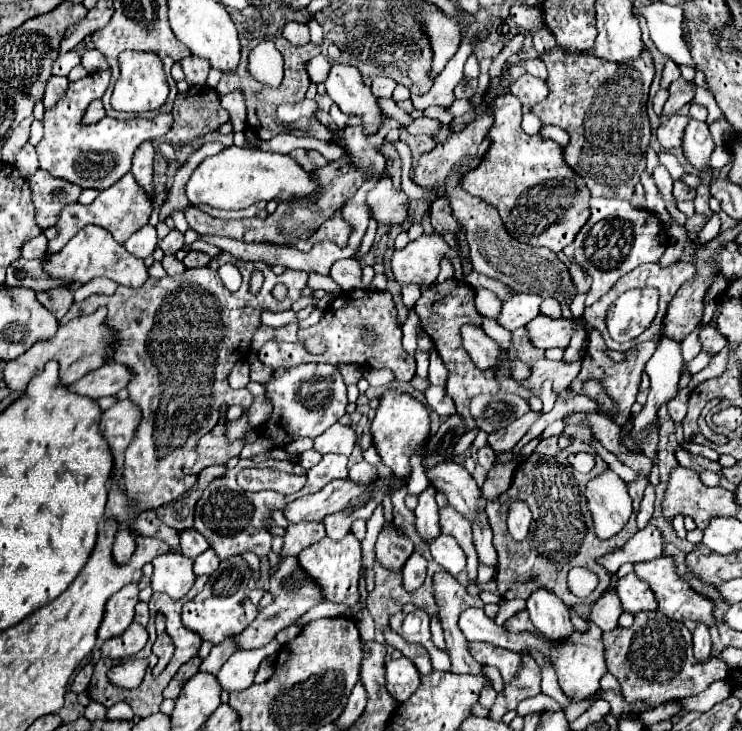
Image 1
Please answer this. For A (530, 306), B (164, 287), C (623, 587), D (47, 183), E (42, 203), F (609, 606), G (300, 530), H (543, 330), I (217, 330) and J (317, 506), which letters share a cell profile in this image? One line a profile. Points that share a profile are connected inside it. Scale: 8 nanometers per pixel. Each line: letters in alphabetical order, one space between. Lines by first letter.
A
B I
C
D E
F
G
H
J

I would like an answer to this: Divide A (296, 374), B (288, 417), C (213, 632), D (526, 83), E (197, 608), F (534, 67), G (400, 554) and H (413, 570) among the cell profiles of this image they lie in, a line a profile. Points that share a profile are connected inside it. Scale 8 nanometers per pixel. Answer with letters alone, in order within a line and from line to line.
A B
C E
D
F
G
H

